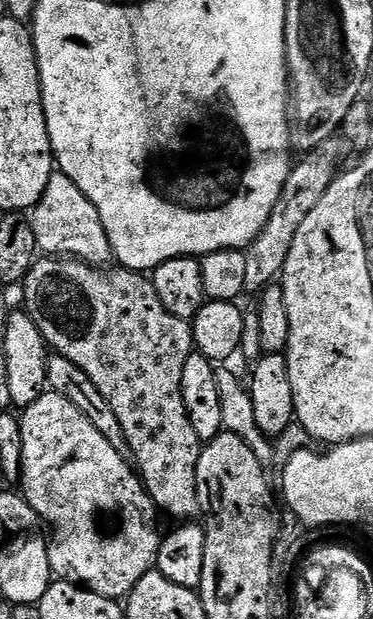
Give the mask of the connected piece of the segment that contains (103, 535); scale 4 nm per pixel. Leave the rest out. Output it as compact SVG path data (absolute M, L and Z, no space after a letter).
M52 389L22 412L19 423L24 445L21 491L29 505L33 505L36 516L52 527L47 545L52 572L60 580L77 583L116 601L122 600L131 594L137 581L156 566L159 557L161 530L155 520L157 508L142 478L73 401Z

